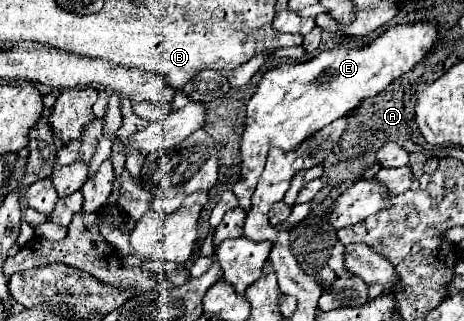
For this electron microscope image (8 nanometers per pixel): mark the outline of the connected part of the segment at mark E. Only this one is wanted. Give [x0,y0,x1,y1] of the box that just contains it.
[233,20,439,212]

